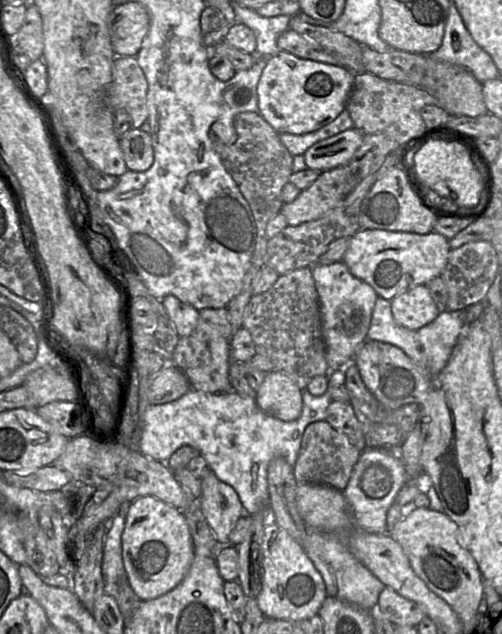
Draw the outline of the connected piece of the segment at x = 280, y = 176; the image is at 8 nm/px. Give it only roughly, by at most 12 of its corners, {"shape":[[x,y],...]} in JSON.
{"shape":[[260,113],[234,118],[237,140],[214,150],[257,227],[242,289],[227,306],[243,326],[265,263],[267,224],[284,205],[294,157]]}

